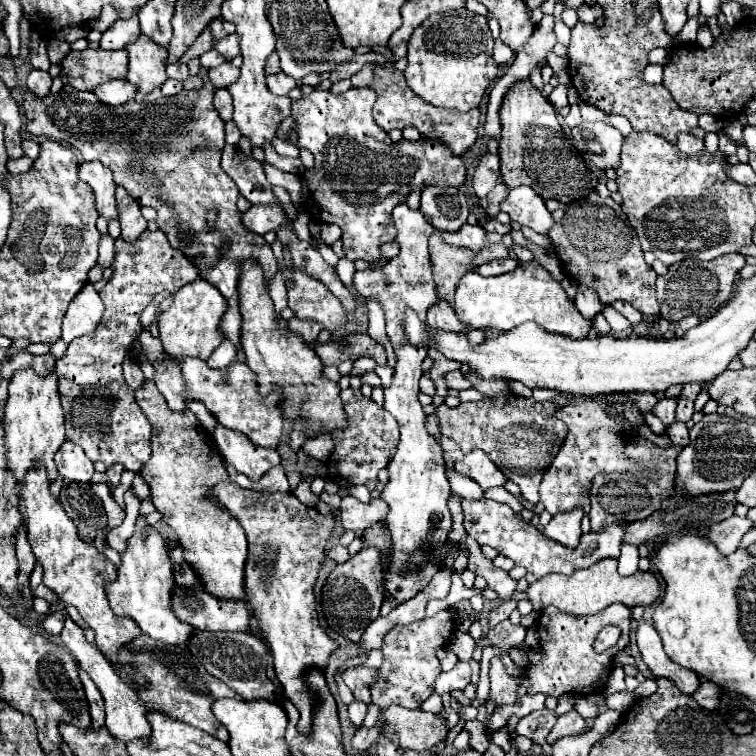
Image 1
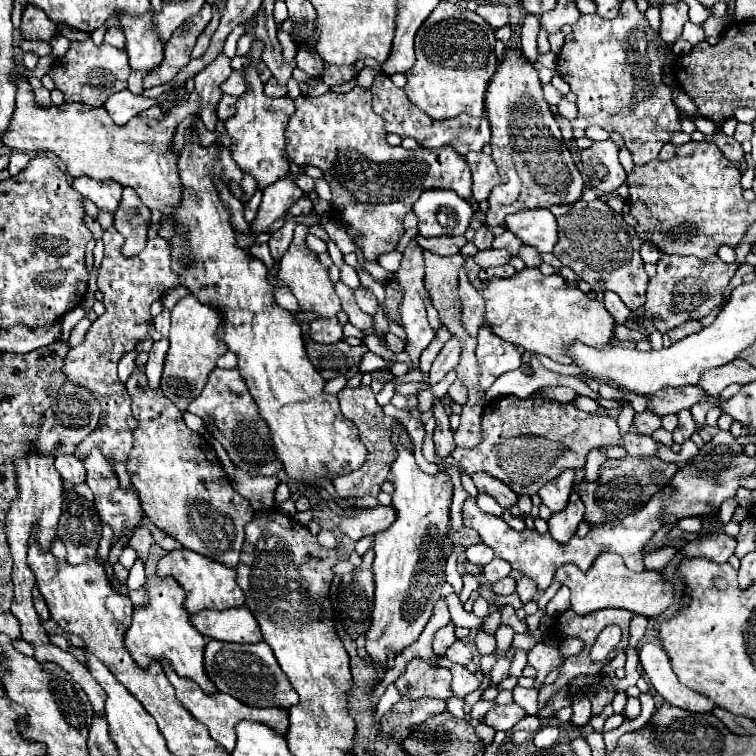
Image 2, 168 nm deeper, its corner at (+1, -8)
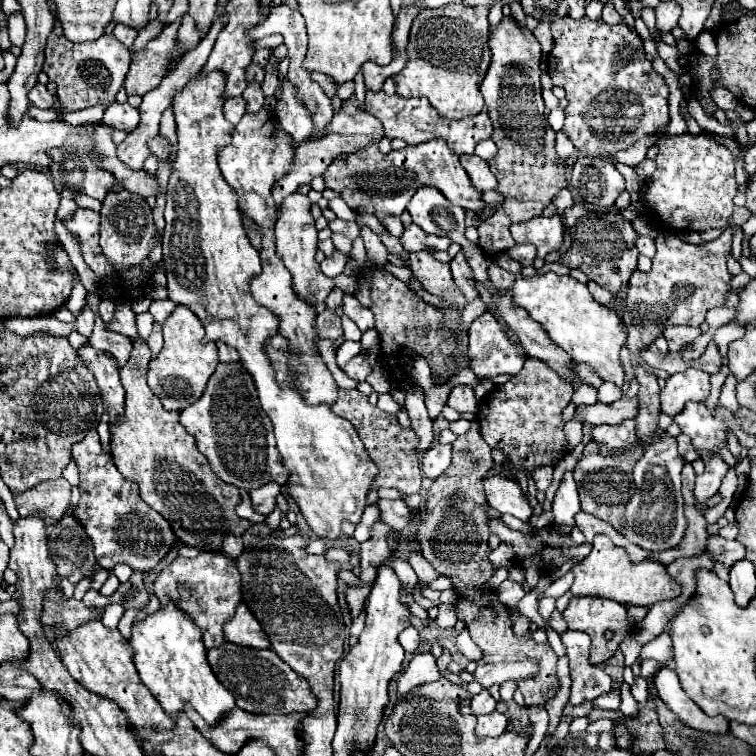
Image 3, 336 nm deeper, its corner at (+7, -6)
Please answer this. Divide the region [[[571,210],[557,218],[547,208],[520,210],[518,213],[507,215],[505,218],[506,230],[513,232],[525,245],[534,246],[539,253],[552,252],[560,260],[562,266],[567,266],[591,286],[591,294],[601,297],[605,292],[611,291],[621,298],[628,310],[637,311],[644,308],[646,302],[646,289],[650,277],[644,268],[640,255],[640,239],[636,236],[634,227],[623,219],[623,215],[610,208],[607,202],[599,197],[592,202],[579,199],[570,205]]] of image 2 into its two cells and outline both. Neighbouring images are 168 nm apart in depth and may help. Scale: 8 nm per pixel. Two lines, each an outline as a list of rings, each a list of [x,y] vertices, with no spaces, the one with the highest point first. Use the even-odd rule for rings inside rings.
[[[599,197],[592,202],[579,199],[570,205],[571,210],[556,218],[558,241],[552,253],[591,286],[591,294],[601,297],[611,291],[621,298],[628,310],[644,308],[646,289],[650,277],[640,255],[640,239],[634,227],[623,219],[623,215],[610,208]]]
[[[547,208],[520,210],[518,213],[507,215],[505,218],[506,230],[513,232],[525,245],[534,246],[539,253],[552,252],[558,241],[558,224],[556,217]]]

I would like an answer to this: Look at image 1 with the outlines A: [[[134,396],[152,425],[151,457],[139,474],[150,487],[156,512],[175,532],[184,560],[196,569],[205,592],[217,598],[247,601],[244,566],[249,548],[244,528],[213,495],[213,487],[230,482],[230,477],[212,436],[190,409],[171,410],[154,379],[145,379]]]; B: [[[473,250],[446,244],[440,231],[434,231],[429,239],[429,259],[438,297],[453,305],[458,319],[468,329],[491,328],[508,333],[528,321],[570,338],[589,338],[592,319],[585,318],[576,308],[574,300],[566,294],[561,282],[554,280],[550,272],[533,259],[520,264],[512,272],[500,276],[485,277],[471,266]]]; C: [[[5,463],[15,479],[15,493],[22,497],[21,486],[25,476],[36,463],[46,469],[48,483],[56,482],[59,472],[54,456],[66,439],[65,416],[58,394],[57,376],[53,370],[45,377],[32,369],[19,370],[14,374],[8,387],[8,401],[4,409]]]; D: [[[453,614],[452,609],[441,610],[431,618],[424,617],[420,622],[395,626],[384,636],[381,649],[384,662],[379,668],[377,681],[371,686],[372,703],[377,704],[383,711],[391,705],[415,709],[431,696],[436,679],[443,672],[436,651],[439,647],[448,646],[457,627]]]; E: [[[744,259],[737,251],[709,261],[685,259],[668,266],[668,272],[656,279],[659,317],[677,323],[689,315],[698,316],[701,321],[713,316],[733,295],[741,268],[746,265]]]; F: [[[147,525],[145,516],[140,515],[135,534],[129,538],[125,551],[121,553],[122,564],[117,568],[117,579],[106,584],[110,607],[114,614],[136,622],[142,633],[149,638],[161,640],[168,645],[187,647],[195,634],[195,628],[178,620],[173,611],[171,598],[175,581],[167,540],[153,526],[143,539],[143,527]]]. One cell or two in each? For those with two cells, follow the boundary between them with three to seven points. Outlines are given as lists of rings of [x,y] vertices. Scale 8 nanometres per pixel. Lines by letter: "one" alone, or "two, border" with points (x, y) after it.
A: one
B: two, border (472, 271), (468, 271), (457, 282), (454, 290), (453, 304)
C: one
D: one
E: one
F: one

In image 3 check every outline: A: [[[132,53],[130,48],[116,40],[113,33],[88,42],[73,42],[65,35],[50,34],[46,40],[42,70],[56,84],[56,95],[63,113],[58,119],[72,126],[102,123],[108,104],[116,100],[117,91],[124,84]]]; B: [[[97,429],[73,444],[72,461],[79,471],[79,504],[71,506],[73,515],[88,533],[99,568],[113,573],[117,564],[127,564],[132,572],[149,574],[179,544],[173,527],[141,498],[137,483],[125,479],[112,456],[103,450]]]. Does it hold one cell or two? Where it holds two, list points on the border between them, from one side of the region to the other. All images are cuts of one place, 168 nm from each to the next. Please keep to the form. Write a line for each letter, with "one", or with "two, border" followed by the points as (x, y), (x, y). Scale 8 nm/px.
A: two, border (107, 104), (98, 103), (63, 113)
B: one

